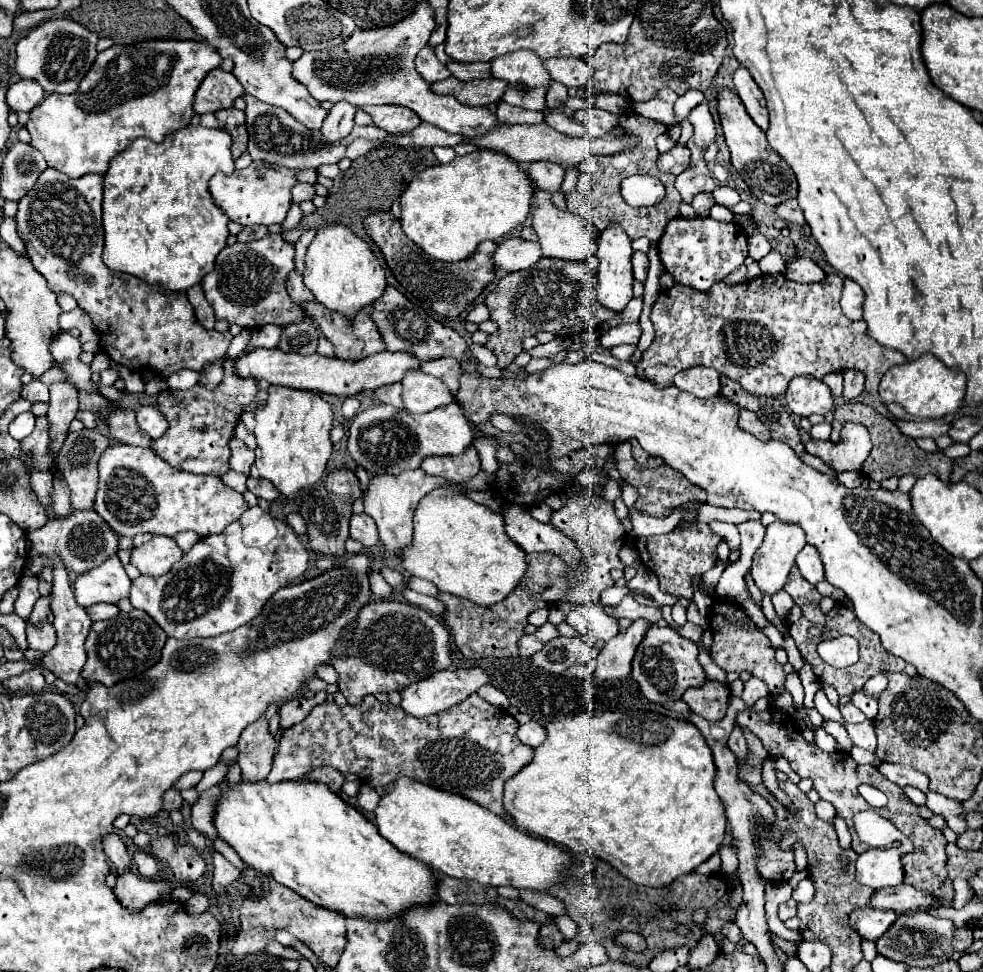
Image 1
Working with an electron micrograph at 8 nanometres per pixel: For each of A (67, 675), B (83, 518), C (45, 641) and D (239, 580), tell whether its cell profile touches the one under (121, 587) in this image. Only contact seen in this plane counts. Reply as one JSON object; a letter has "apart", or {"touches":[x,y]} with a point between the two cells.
{"A":{"touches":[75,599]},"B":{"touches":[97,566]},"C":"apart","D":{"touches":[129,589]}}

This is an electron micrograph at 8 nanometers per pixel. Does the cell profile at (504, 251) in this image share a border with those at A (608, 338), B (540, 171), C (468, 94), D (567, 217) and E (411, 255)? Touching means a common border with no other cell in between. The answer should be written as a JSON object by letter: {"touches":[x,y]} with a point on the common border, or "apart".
{"A":"apart","B":"apart","C":"apart","D":{"touches":[540,248]},"E":{"touches":[492,255]}}

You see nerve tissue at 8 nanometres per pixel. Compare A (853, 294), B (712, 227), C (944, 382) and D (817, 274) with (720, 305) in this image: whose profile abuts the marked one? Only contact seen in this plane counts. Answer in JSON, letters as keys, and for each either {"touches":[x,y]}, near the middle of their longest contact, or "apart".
{"A":{"touches":[840,305]},"B":{"touches":[698,289]},"C":{"touches":[887,371]},"D":{"touches":[804,282]}}

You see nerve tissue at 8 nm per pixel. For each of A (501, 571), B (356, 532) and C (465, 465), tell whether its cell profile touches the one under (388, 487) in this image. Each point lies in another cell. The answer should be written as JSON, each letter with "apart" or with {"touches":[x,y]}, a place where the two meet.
{"A":{"touches":[412,517]},"B":{"touches":[376,527]},"C":{"touches":[433,475]}}

